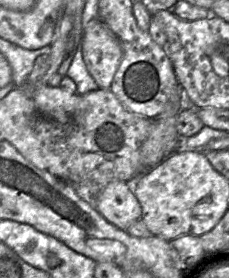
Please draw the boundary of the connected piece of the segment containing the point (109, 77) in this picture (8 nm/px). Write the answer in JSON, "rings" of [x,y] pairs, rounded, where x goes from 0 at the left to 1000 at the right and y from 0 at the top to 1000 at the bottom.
{"rings":[[[432,65],[402,68],[362,104],[358,194],[432,320],[480,320],[537,183],[511,129]]]}

